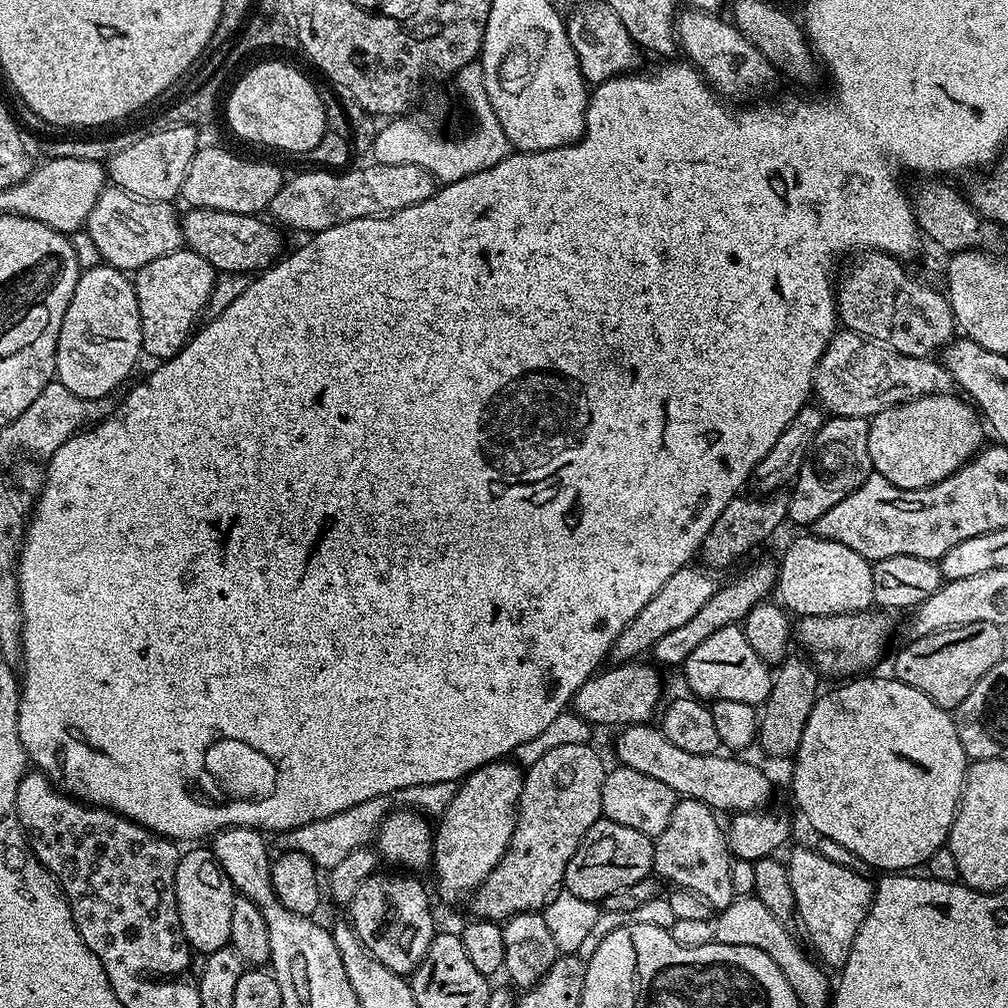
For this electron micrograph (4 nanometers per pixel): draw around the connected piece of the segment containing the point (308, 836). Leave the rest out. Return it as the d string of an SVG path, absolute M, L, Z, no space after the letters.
M387 799L358 802L358 806L350 806L350 810L342 810L342 814L330 814L330 818L318 818L318 822L310 822L306 826L298 826L289 832L281 832L275 837L280 852L301 852L314 862L317 869L331 870L354 850L365 847L375 837L378 825L390 811Z

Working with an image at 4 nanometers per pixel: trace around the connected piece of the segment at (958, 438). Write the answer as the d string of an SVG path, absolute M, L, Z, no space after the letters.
M956 394L923 396L909 404L895 404L871 417L868 426L875 475L886 478L896 488L929 488L957 472L980 451L985 443L984 432L986 436L981 413Z

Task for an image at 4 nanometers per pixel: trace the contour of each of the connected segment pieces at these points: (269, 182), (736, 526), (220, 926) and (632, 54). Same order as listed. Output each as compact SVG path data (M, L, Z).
M200 146L190 162L190 170L186 170L180 196L188 208L213 208L255 216L268 209L274 194L278 194L285 179L285 173L280 173L276 164L267 164L264 160L247 160L246 157L235 156L224 148Z
M777 490L767 494L755 494L747 496L741 494L735 496L718 514L718 522L710 526L710 534L706 534L704 541L700 543L698 555L701 556L703 567L708 570L716 568L728 568L735 560L740 559L751 550L755 544L768 540L780 528L780 523L788 520L788 498L789 493Z
M211 847L189 848L192 849L181 855L178 870L174 874L180 933L184 935L184 941L193 953L207 954L229 947L230 910L234 910L234 898L238 893L233 888L230 878L226 878L226 870L222 870L222 866L216 861Z
M603 2L584 4L574 9L572 17L567 17L566 27L576 56L580 59L580 73L589 85L595 86L615 76L631 73L637 67L635 64L641 56L638 46L630 38L626 26L622 26L618 14L614 14L614 10Z

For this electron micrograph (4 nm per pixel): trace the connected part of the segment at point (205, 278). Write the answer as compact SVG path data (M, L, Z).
M187 250L154 258L154 262L146 262L146 266L134 273L138 314L142 322L142 352L145 357L157 356L155 359L163 362L183 350L197 327L196 319L201 319L217 275L216 269L206 262L206 258L202 258L202 254Z

